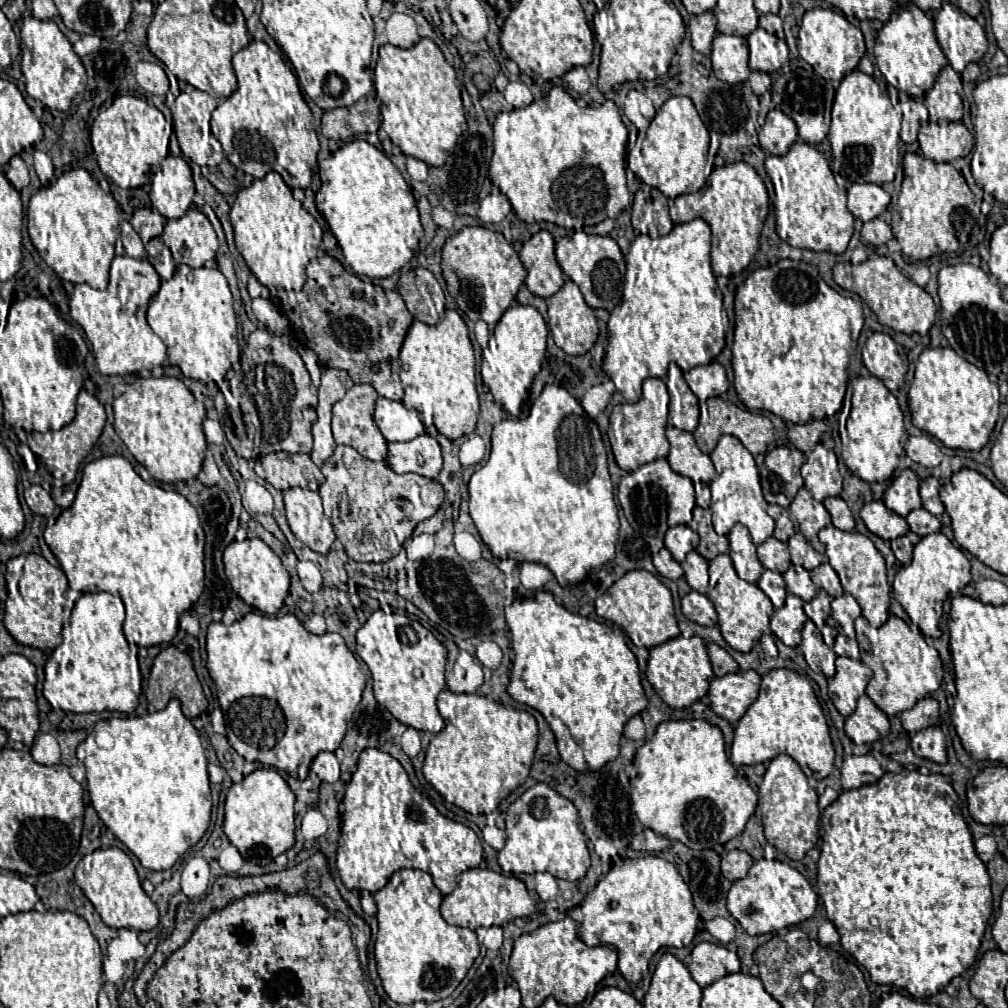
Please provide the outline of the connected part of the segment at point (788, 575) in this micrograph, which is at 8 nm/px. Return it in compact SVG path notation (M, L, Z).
M791 565L785 573L783 573L783 579L785 579L785 585L787 585L787 591L801 597L803 601L811 601L817 587L813 585L811 577L809 577L809 571L799 567L799 565Z

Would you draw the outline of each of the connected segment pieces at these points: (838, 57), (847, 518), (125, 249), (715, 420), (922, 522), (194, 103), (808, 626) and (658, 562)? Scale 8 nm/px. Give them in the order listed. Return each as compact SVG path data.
M817 7L803 15L797 47L801 59L807 61L815 69L815 73L827 81L841 81L847 73L857 67L859 59L865 55L861 29L851 25L843 14L834 8Z
M827 497L827 499L823 501L823 505L825 505L825 509L829 511L829 515L831 515L831 519L833 519L833 525L835 525L837 529L841 529L841 531L853 531L853 527L855 527L853 515L851 515L847 503L845 503L841 497Z
M121 221L119 229L120 235L115 243L115 254L128 255L133 259L145 259L147 253L145 253L145 247L143 247L139 235L135 233L135 229L127 221Z
M715 397L715 399L707 399L701 407L701 417L699 417L699 425L697 429L693 431L695 435L695 441L699 445L699 449L703 453L711 453L719 441L721 435L735 435L745 447L747 451L753 455L753 457L763 457L767 453L767 447L769 443L773 443L773 423L763 417L763 415L757 415L757 413L751 413L747 409L741 409L737 405L733 405L731 401L723 401L721 397Z
M923 507L921 509L913 509L907 517L905 517L907 525L911 531L915 531L919 537L925 537L925 535L931 535L931 533L937 533L941 529L941 523L935 515L931 515L929 511L925 511Z
M193 88L189 91L182 91L177 97L169 91L166 94L167 105L172 113L173 127L175 127L175 135L179 139L179 147L183 151L185 157L189 157L193 163L201 165L201 167L217 167L223 159L225 153L221 149L221 143L213 137L211 129L209 129L209 119L213 109L217 107L217 99L211 97L205 91Z
M807 621L801 635L803 635L801 653L805 655L807 665L815 673L821 673L825 677L833 677L835 675L835 659L837 659L837 655L835 655L833 649L829 649L823 643L823 637L821 637L819 629L815 627L815 623Z
M665 547L653 557L653 565L659 571L659 575L663 575L663 577L667 577L671 581L677 581L679 577L683 577L681 565L671 557L671 553Z

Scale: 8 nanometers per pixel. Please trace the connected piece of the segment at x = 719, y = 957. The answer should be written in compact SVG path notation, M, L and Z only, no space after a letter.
M699 943L691 953L689 973L699 983L699 987L707 987L713 981L739 971L737 953L729 951L717 943Z

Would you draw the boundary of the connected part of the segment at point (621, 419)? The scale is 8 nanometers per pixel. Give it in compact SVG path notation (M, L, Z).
M649 377L643 381L643 395L637 403L621 403L613 407L607 436L613 455L615 455L615 461L621 469L635 471L635 467L667 457L669 453L669 441L665 437L667 405L669 405L669 393L667 393L663 379Z

